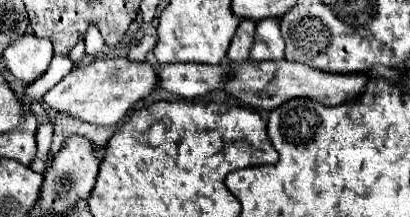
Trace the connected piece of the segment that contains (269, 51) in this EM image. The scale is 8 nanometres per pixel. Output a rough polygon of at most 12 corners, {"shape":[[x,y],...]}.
{"shape":[[261,20],[249,60],[283,60],[279,20]]}

